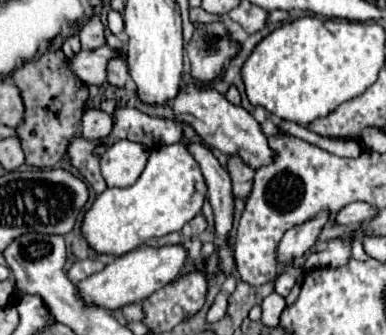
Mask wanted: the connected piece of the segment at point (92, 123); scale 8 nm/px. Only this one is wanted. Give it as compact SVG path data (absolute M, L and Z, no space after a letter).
M85 110L83 114L83 124L81 124L81 134L87 140L101 140L111 134L113 128L113 118L105 114L103 110Z

